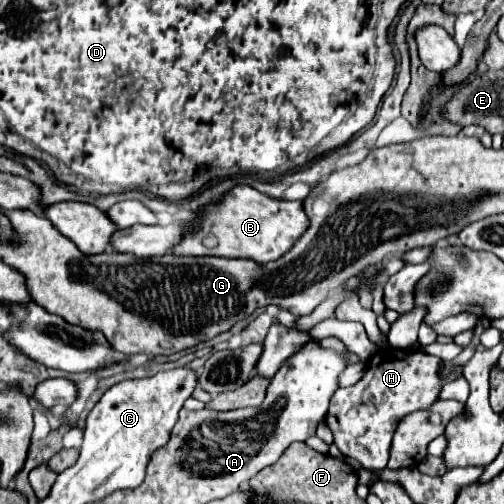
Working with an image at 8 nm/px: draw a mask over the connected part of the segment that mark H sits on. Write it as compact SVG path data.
M384 348L384 354L376 352L366 362L364 376L348 388L336 390L330 402L326 424L334 434L334 444L344 456L356 458L364 468L384 470L390 456L390 442L396 424L416 412L424 410L438 400L440 382L440 358L422 350L398 350Z

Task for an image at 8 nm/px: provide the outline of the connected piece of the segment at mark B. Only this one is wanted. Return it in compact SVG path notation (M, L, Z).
M236 186L224 196L224 200L210 204L204 214L194 220L194 226L194 232L174 248L174 254L248 258L256 264L268 264L288 252L292 244L308 230L308 216L302 202L278 200L260 194L250 186Z

